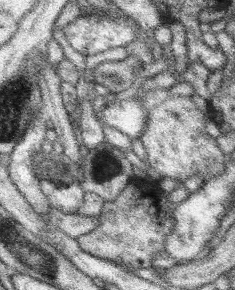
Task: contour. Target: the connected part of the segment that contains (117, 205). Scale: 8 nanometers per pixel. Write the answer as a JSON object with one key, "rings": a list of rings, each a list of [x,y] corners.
{"rings":[[[134,175],[112,201],[103,203],[98,225],[75,239],[78,247],[94,257],[114,263],[120,261],[136,270],[152,267],[154,253],[164,251],[166,233],[174,226],[174,203],[167,198],[167,194],[157,182],[143,175]]]}

